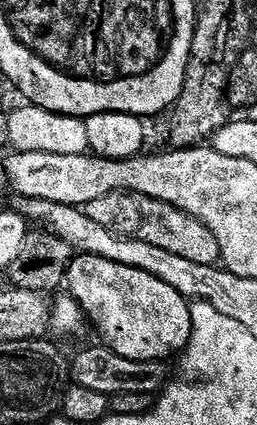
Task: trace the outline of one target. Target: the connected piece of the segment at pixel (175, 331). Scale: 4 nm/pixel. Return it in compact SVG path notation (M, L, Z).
M77 253L68 265L66 290L83 308L87 321L96 325L97 332L104 337L101 338L103 345L118 352L118 356L126 356L126 360L168 360L171 354L179 355L187 347L192 335L192 307L189 299L170 288L170 284L158 280L158 276L150 276L150 272L106 260L102 256Z

